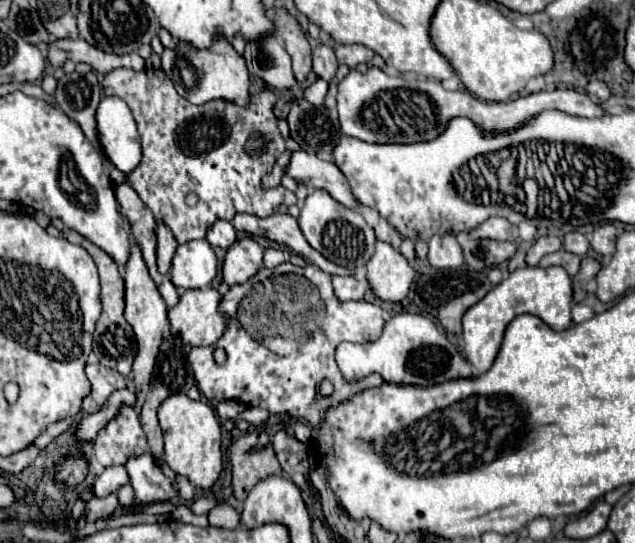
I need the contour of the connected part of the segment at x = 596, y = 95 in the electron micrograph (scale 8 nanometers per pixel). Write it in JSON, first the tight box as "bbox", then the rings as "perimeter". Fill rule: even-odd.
{"bbox":[586,81,610,101],"perimeter":[[[592,81],[588,87],[586,87],[588,95],[594,99],[594,101],[608,101],[610,97],[610,89],[606,87],[606,83],[602,81]]]}

